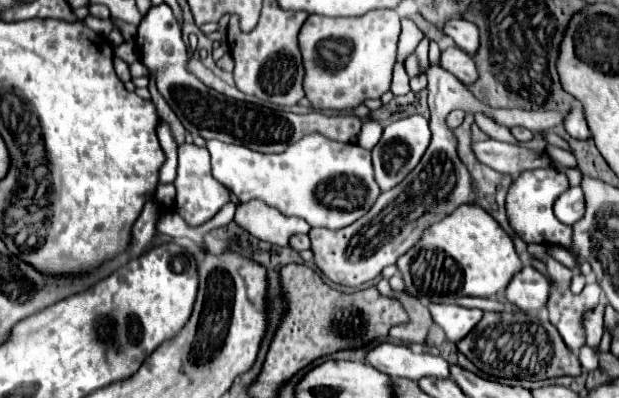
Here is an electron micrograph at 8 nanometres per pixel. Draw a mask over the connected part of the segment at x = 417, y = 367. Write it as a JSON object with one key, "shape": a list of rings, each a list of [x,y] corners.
{"shape":[[[383,342],[371,348],[367,362],[391,378],[407,378],[411,382],[419,382],[425,376],[451,380],[451,364],[445,358],[427,352],[413,352],[403,344]]]}

